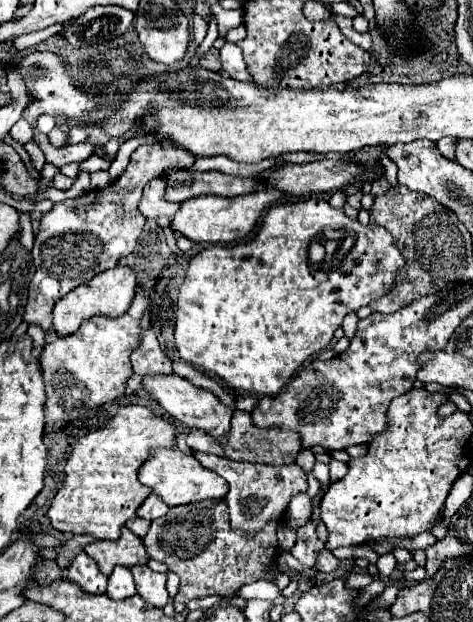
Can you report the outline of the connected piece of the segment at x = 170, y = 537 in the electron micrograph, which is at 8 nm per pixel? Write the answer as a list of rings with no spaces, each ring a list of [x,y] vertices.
[[[224,500],[170,508],[166,516],[152,520],[150,530],[144,536],[144,544],[150,558],[164,562],[174,574],[178,574],[180,588],[174,602],[186,604],[192,598],[208,594],[232,598],[242,586],[256,580],[270,580],[278,584],[280,590],[290,582],[288,576],[272,574],[272,564],[278,556],[276,526],[266,526],[252,538],[240,538],[240,534],[232,534],[232,528],[228,526],[228,506]]]

